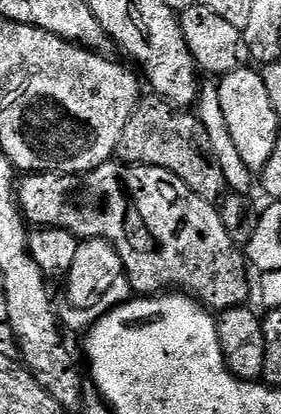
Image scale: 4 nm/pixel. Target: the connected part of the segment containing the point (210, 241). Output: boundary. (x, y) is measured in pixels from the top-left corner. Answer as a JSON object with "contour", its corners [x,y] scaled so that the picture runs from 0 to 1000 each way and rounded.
{"contour":[[[395,384],[374,399],[342,403],[310,418],[128,418],[82,425],[60,440],[57,464],[64,469],[64,502],[75,505],[82,524],[121,548],[160,548],[171,553],[235,553],[270,575],[317,577],[352,572],[406,592],[406,604],[427,616],[434,647],[466,679],[473,705],[491,713],[534,713],[552,703],[591,703],[609,693],[644,693],[673,703],[701,725],[715,727],[751,751],[822,746],[843,737],[875,737],[890,717],[890,669],[875,662],[883,633],[854,592],[843,592],[836,565],[804,556],[790,536],[786,512],[751,488],[733,486],[698,461],[669,452],[669,444],[633,430],[612,413],[577,408],[569,401],[534,399],[456,399],[431,396]]]}

